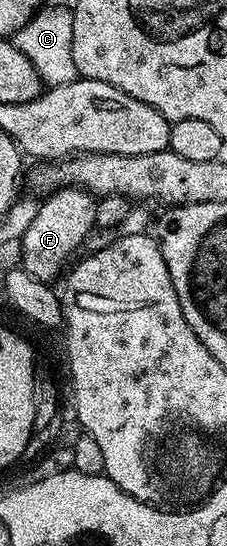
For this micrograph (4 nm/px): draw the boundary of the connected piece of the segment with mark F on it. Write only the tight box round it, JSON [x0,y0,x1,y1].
[19,187,97,281]

